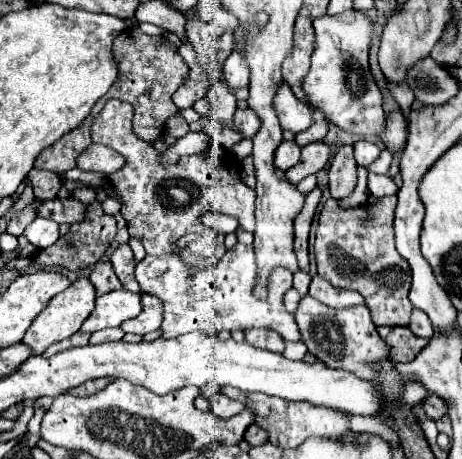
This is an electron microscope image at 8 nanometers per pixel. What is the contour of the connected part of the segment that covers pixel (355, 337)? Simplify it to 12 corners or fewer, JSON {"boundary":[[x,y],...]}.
{"boundary":[[306,295],[296,323],[332,369],[382,385],[402,385],[366,305],[332,309]]}

